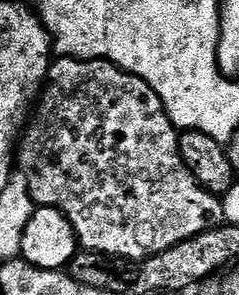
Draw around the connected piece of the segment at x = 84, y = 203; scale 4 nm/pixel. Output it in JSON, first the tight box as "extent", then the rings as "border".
{"extent":[16,57,223,262],"border":[[[59,57],[57,60],[51,61],[50,71],[46,73],[46,81],[40,91],[40,97],[37,99],[36,109],[21,135],[20,145],[16,150],[16,162],[20,167],[20,173],[28,180],[28,188],[35,203],[38,206],[51,206],[59,210],[72,224],[82,250],[90,250],[94,254],[104,254],[115,260],[139,262],[142,258],[151,258],[154,254],[172,248],[177,242],[183,242],[200,232],[210,230],[223,221],[219,195],[205,190],[196,180],[196,176],[192,176],[192,172],[188,172],[188,168],[180,156],[178,135],[179,131],[170,122],[170,116],[167,114],[160,96],[156,96],[154,89],[144,80],[140,80],[134,74],[129,74],[127,70],[122,70],[119,66],[114,66],[105,58]]]}

